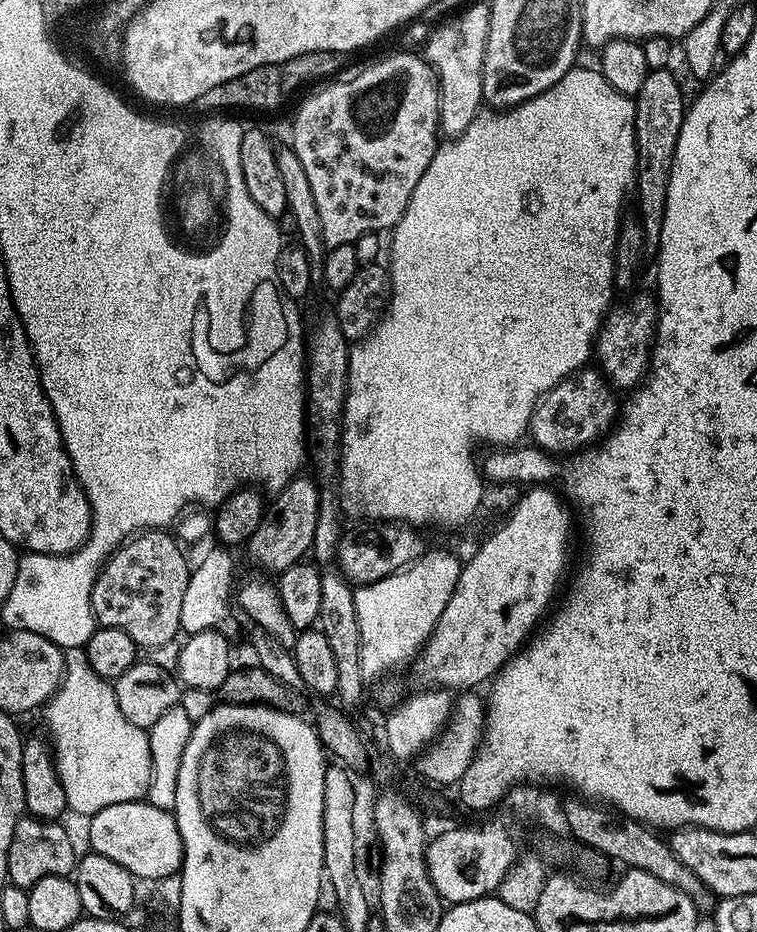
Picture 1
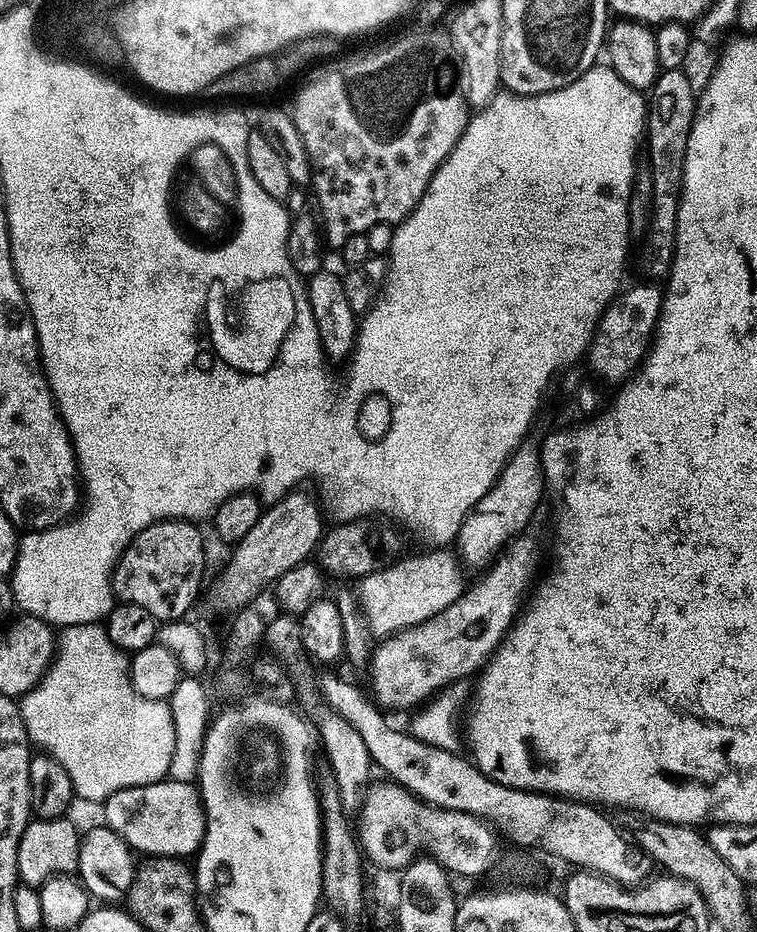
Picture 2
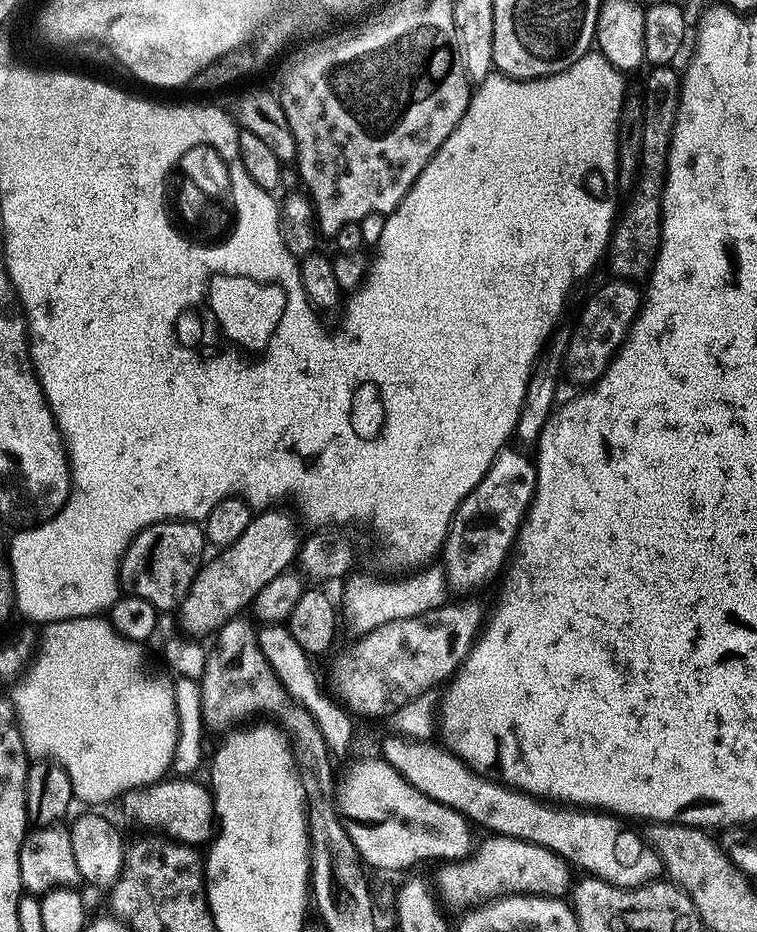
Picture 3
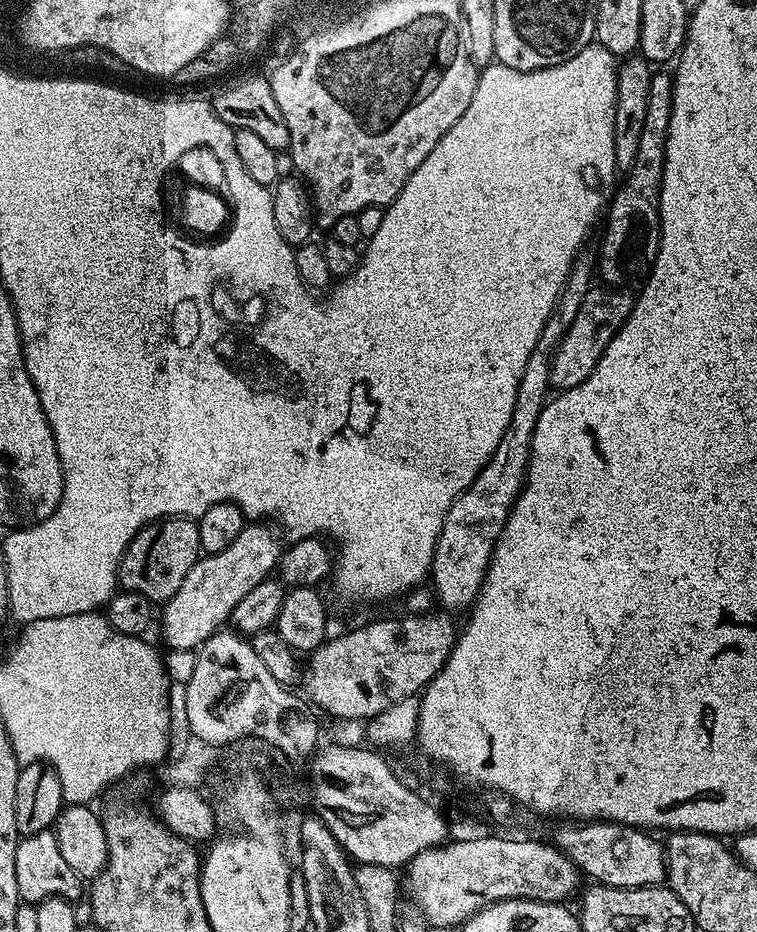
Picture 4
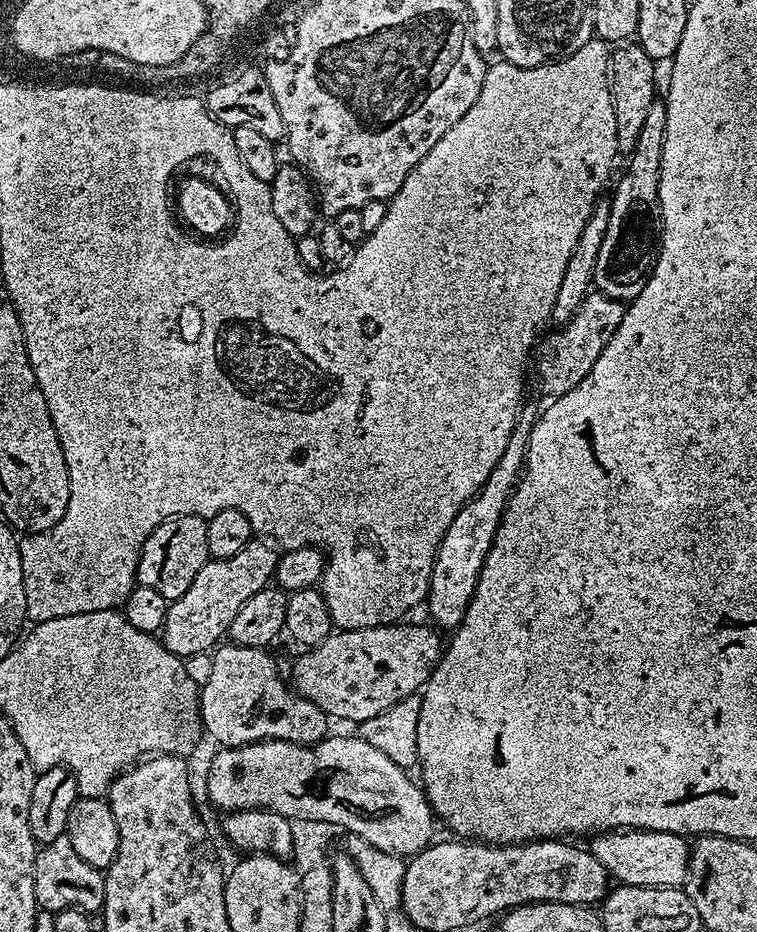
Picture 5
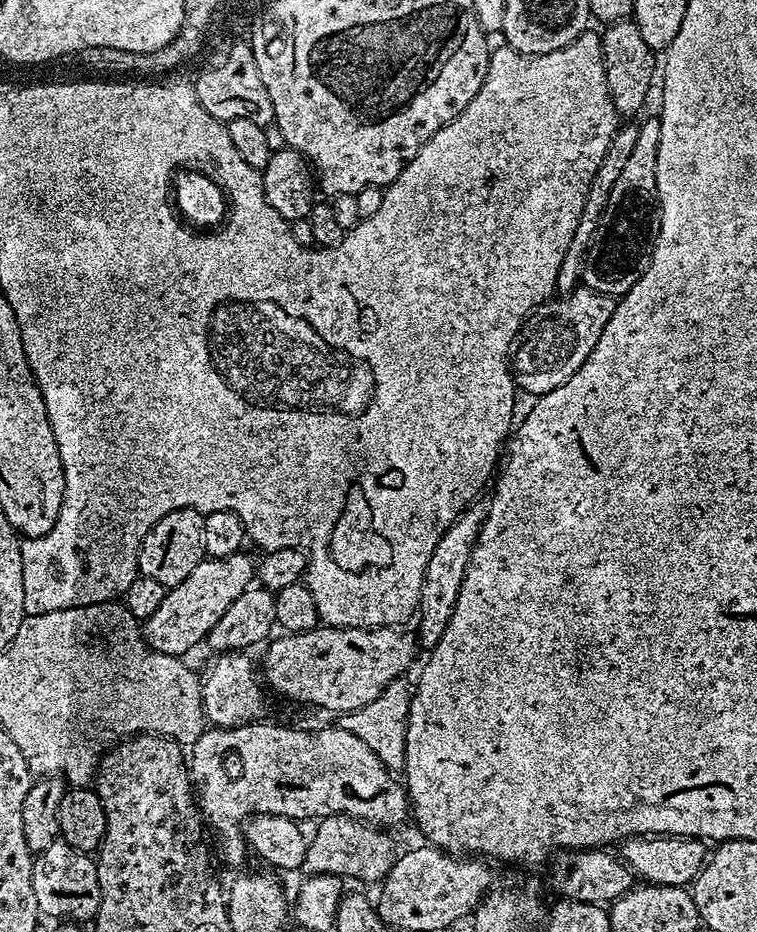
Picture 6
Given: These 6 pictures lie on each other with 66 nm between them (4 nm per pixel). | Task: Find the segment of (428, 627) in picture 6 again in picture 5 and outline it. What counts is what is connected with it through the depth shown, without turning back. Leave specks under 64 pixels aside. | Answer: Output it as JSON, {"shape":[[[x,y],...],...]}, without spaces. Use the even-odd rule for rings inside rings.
{"shape":[[[521,407],[510,440],[498,458],[494,470],[477,492],[471,496],[454,514],[446,534],[436,551],[436,561],[432,564],[432,576],[428,579],[426,609],[432,615],[431,623],[437,629],[454,630],[462,622],[466,610],[470,606],[470,598],[478,586],[478,578],[482,566],[486,562],[486,554],[494,542],[494,534],[500,525],[504,513],[504,505],[512,493],[516,491],[516,482],[524,466],[524,457],[528,455],[528,439],[536,425],[537,409]]]}

